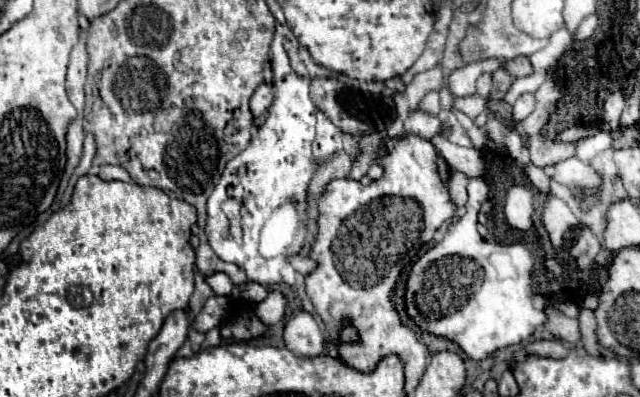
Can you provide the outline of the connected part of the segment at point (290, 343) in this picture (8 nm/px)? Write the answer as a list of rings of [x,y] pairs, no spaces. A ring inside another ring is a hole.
[[[301,311],[285,325],[285,345],[297,357],[321,357],[325,355],[325,337],[317,321]]]

